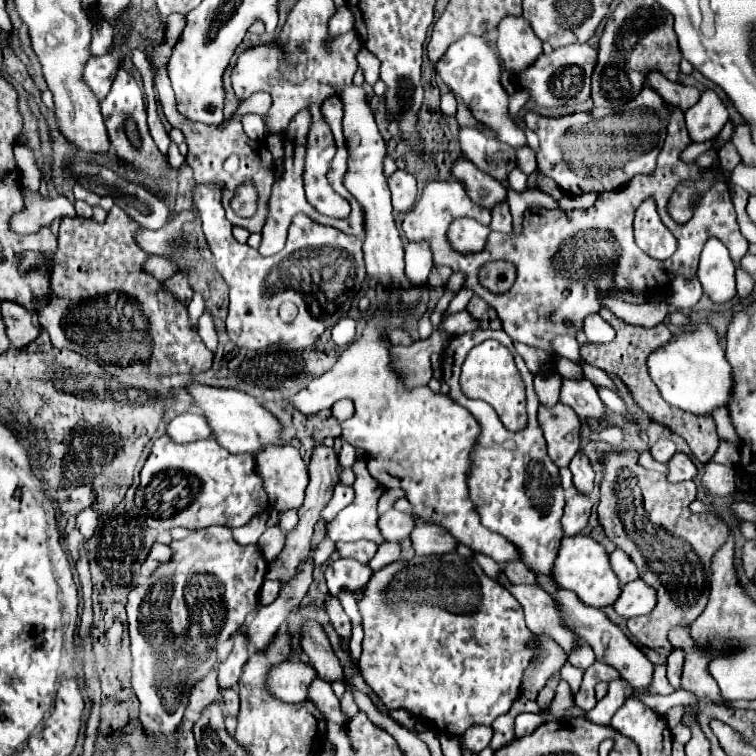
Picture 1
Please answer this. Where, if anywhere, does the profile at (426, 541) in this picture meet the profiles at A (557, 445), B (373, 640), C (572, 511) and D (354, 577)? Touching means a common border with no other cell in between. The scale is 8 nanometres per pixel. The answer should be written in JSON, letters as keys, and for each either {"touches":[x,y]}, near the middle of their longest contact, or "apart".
{"A":"apart","B":{"touches":[435,555]},"C":"apart","D":"apart"}

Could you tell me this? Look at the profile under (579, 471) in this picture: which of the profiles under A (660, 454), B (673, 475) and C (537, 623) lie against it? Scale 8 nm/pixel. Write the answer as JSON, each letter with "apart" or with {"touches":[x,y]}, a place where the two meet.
{"A":"apart","B":"apart","C":"apart"}

